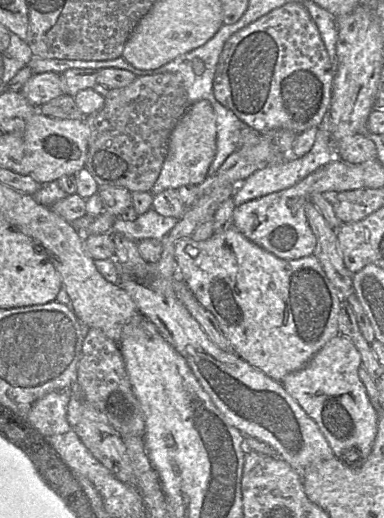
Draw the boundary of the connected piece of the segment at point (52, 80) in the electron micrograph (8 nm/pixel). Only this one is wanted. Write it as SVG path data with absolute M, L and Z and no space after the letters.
M59 73L33 74L24 84L20 93L33 106L40 107L50 100L63 95Z

